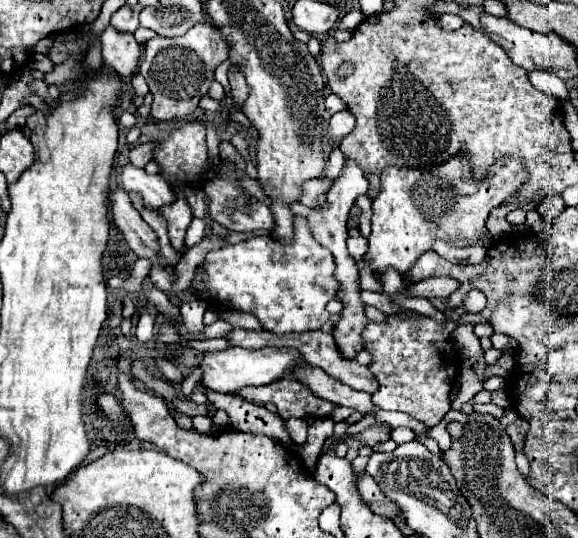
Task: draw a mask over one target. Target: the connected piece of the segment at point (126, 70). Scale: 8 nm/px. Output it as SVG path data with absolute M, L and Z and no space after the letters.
M108 26L102 36L102 60L104 64L108 64L110 68L114 68L120 76L130 78L134 74L134 70L138 68L138 60L140 60L140 44L136 42L136 38L132 34L120 32L114 26Z

